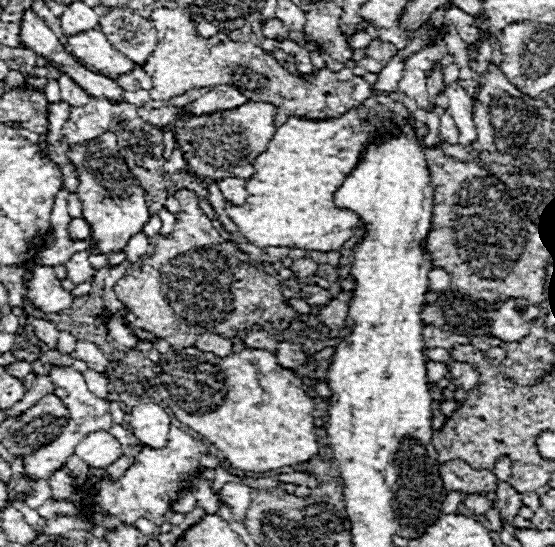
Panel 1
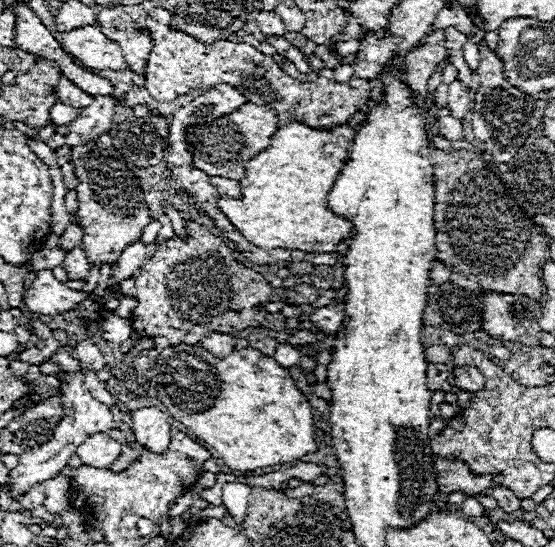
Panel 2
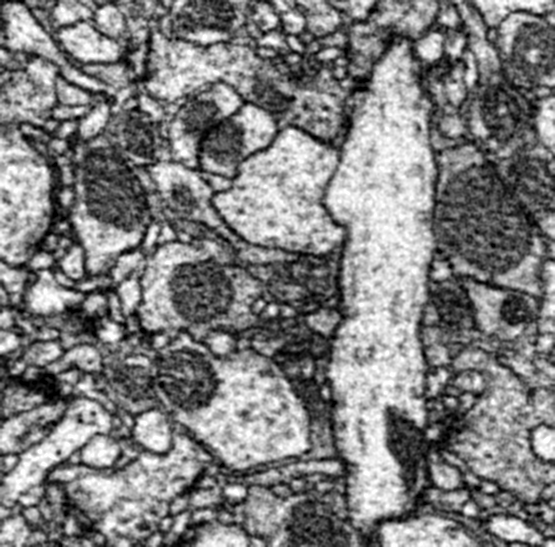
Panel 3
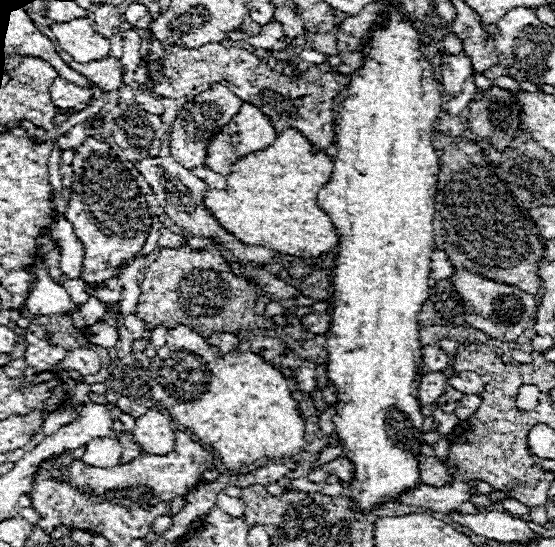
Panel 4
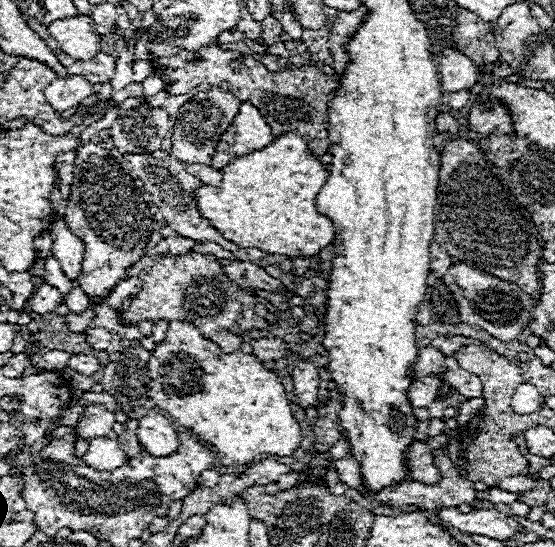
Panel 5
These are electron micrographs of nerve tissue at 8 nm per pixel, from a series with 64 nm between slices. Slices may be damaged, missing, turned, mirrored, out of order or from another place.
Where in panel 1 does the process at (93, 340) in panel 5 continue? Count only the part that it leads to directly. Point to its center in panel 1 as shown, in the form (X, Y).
(121, 333)

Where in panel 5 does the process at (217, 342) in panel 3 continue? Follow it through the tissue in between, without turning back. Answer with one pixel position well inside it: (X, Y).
(228, 342)

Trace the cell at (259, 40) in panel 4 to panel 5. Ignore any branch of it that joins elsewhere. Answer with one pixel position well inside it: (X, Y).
(271, 29)

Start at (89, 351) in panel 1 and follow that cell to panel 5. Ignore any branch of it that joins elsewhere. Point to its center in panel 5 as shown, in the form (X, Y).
(85, 365)

